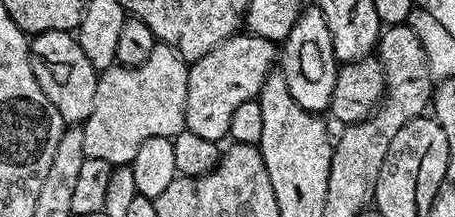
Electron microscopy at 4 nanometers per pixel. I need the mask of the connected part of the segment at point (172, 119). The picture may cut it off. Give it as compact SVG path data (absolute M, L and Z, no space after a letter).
M158 43L155 49L151 49L151 57L147 57L147 61L143 61L143 65L139 65L138 67L114 65L100 72L97 80L97 88L95 89L95 105L91 109L89 118L85 120L81 127L81 132L83 133L83 153L85 157L87 159L102 159L114 165L129 165L132 164L135 153L139 153L139 145L143 145L143 141L148 141L150 137L167 137L168 139L172 139L173 136L185 130L185 102L187 101L188 76L189 63L174 47L168 47L166 43Z

